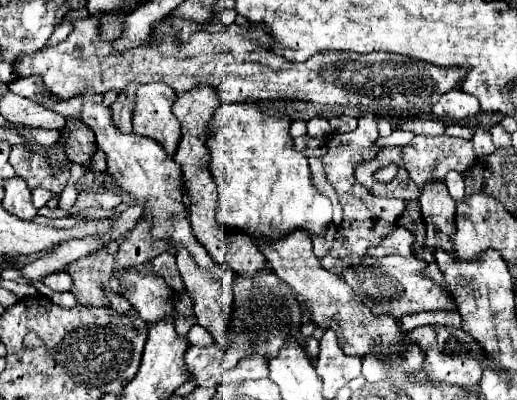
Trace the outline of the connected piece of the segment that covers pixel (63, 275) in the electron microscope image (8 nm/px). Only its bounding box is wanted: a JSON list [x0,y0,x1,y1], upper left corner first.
[42,270,72,292]

